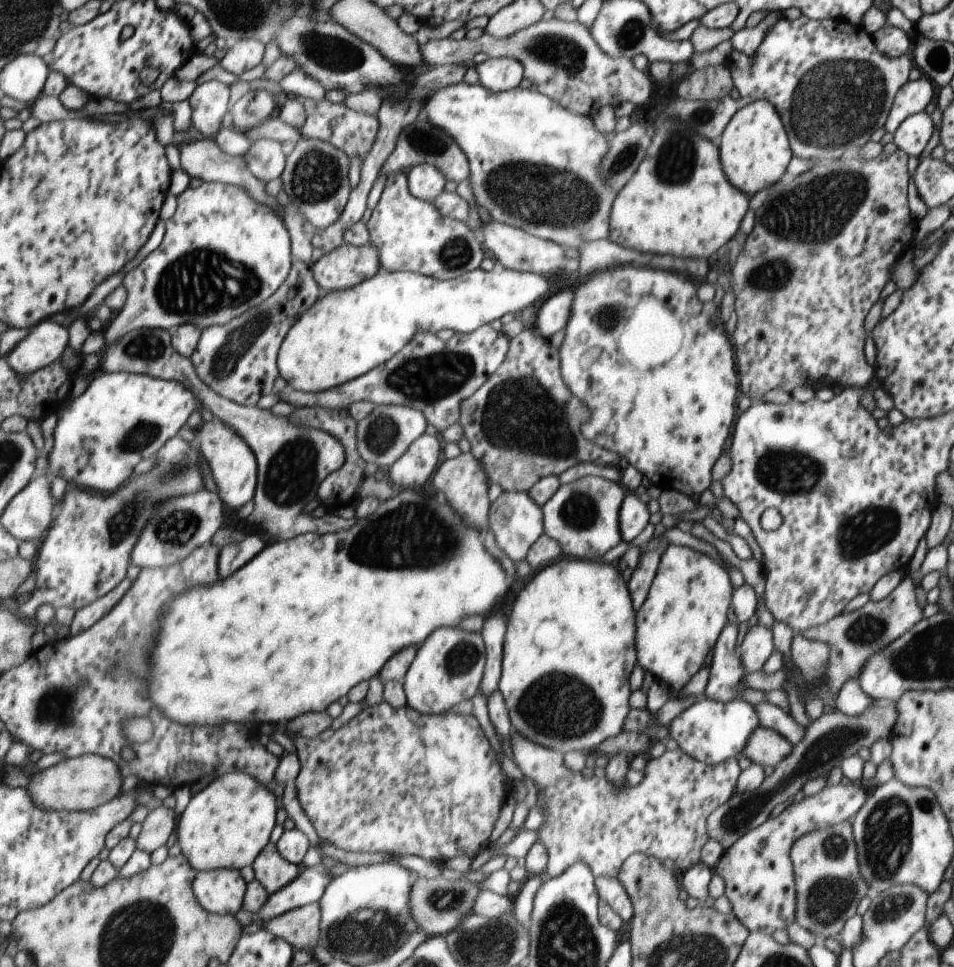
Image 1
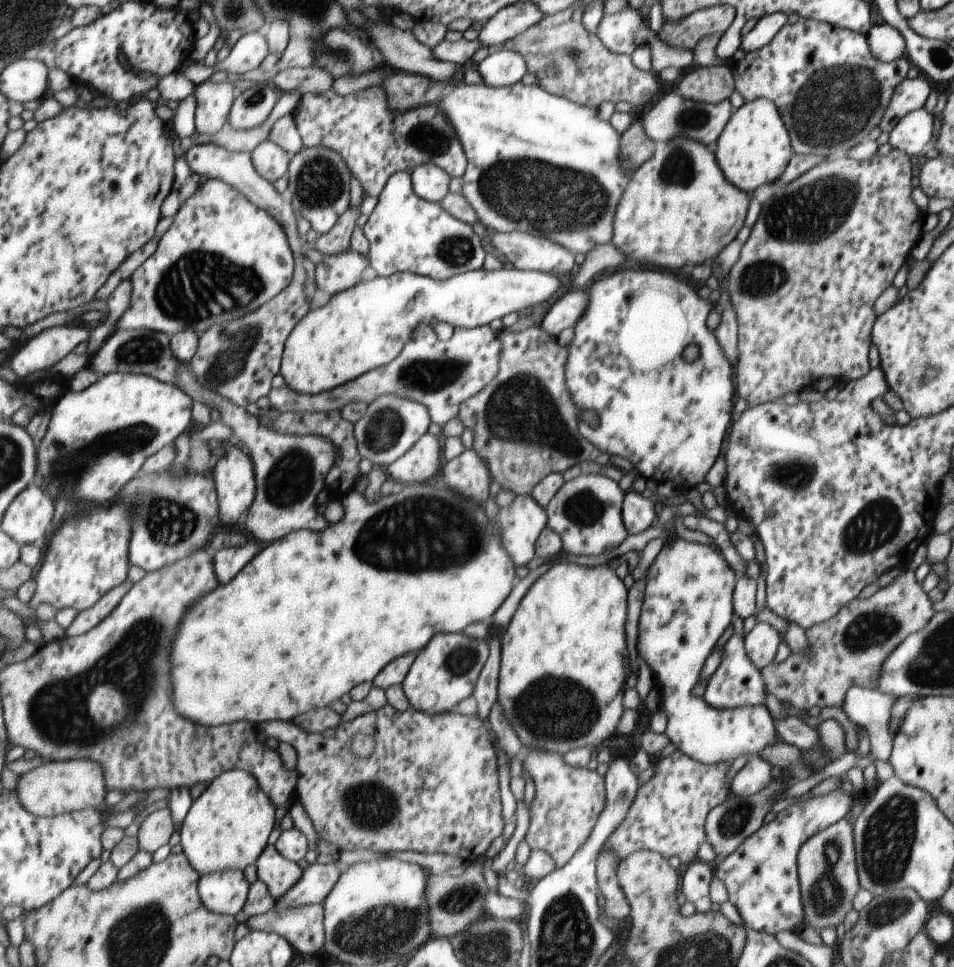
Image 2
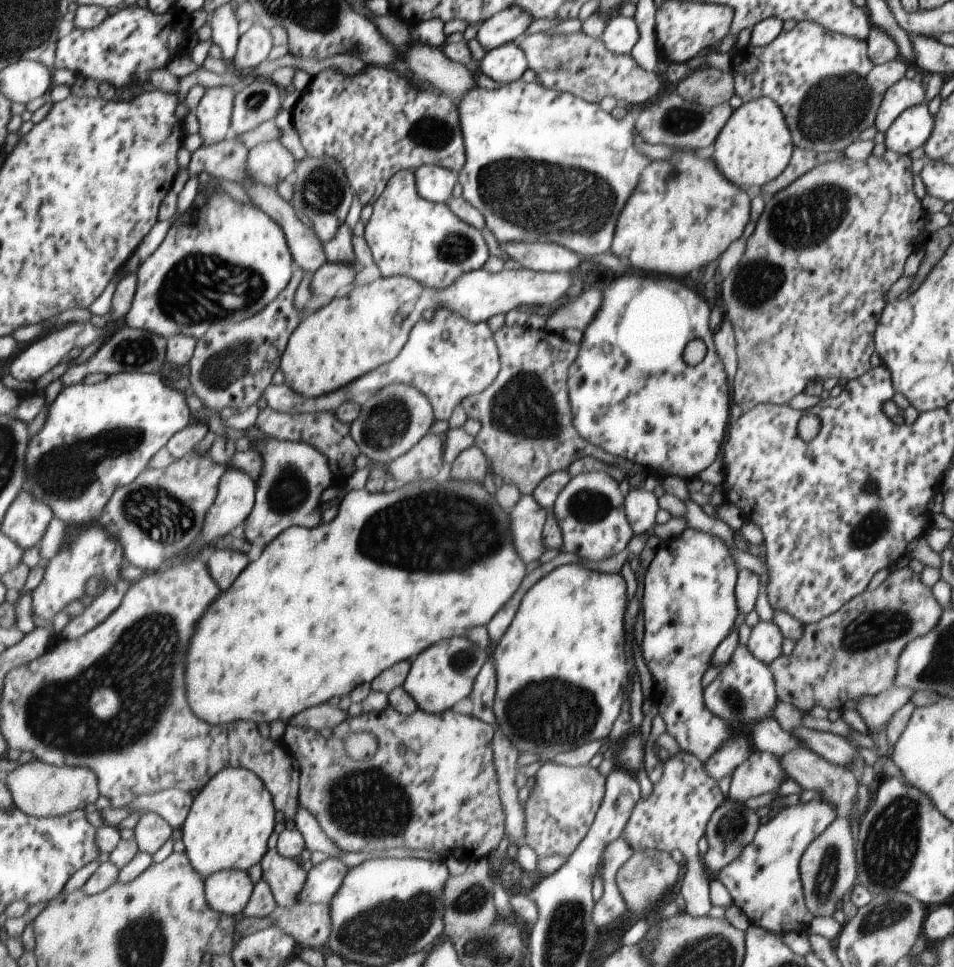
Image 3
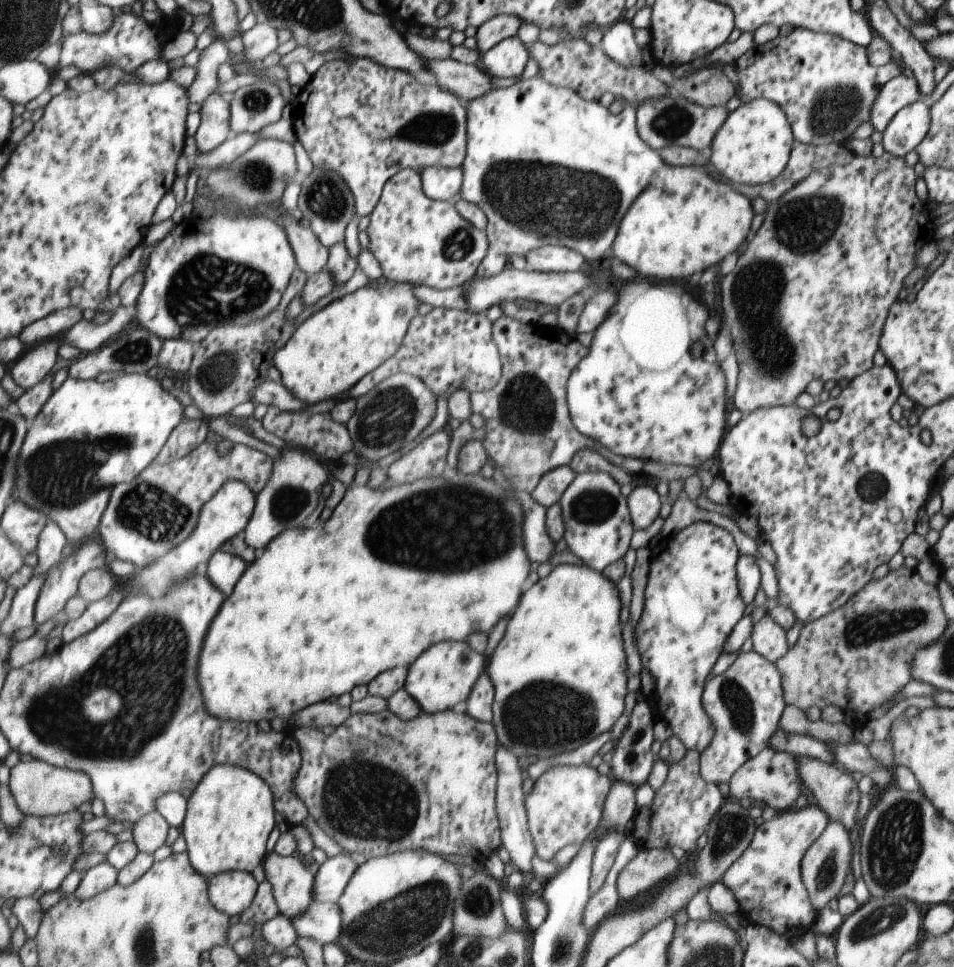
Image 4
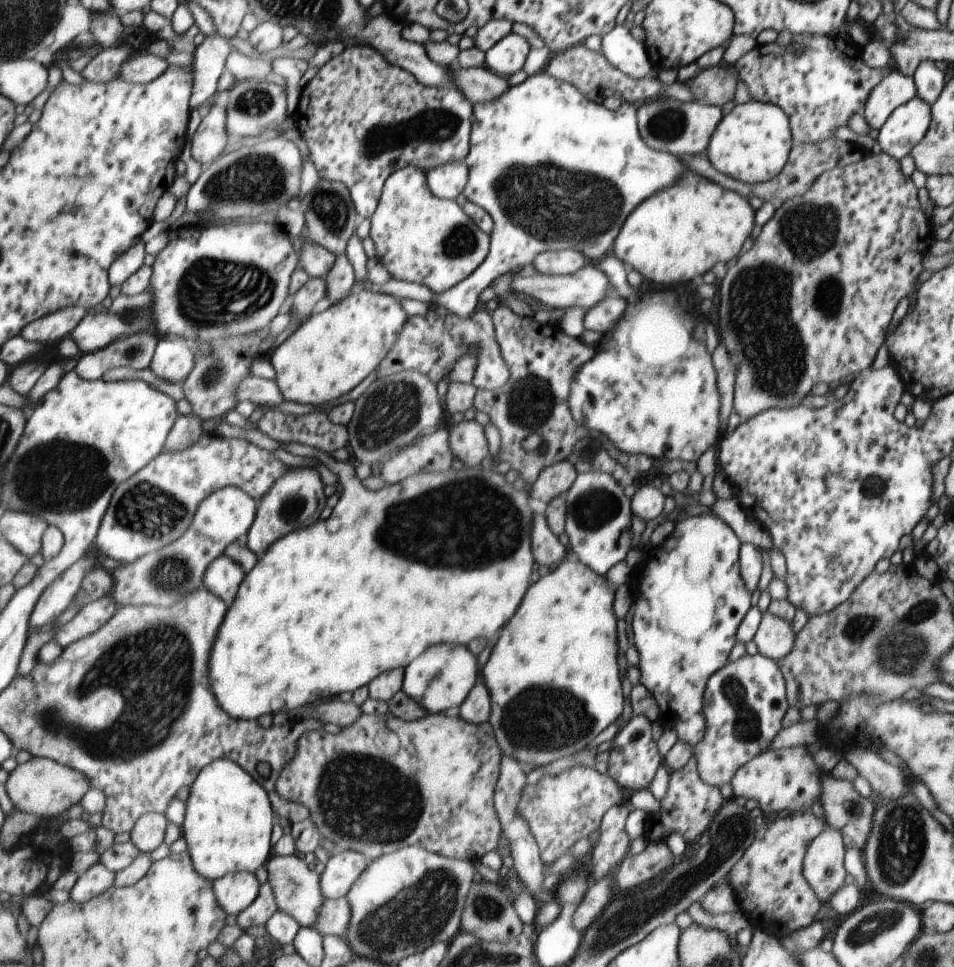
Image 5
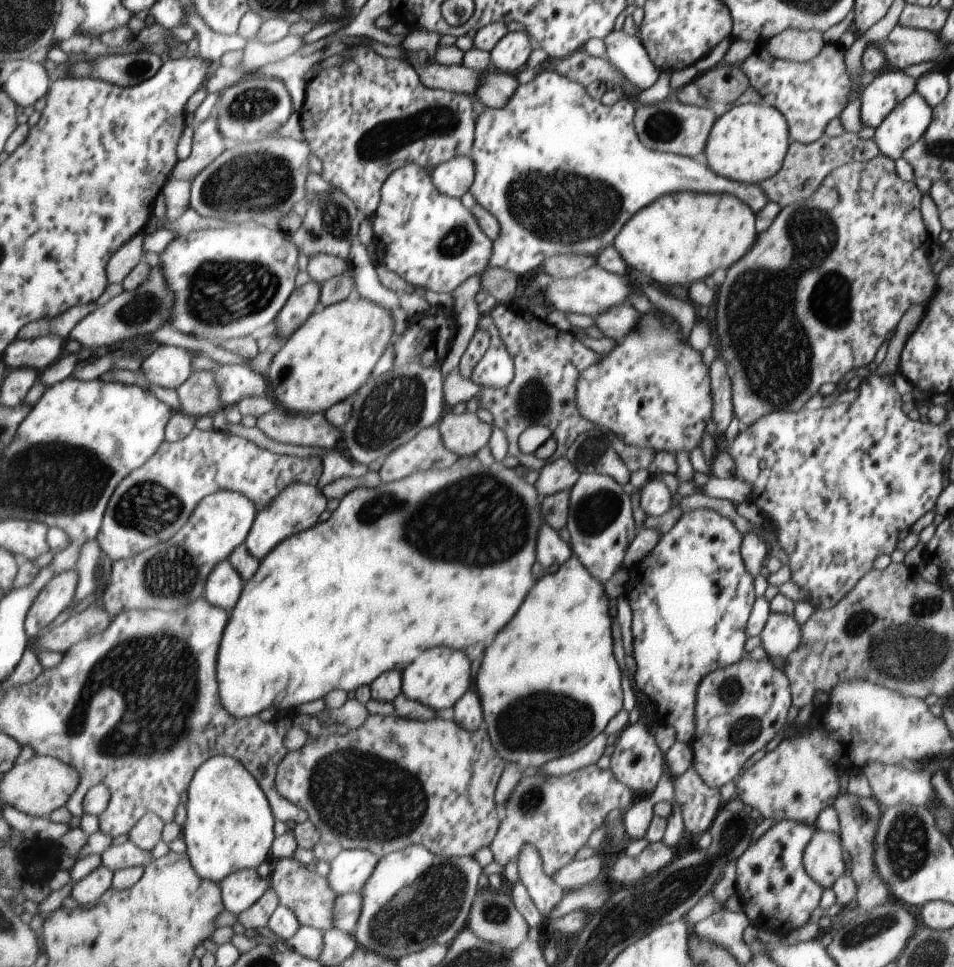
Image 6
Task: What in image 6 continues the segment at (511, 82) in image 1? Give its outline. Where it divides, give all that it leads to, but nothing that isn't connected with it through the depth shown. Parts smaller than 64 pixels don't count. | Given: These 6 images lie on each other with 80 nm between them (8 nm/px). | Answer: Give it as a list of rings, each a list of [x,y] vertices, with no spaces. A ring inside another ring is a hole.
[[[508,32],[488,51],[490,67],[504,72],[517,72],[531,52],[531,46],[523,32]]]

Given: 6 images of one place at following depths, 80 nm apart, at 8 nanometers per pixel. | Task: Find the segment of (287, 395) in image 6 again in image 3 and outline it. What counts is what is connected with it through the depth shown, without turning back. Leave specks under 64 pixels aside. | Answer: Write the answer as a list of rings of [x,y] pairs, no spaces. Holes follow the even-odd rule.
[[[507,265],[496,273],[487,272],[483,268],[466,272],[445,288],[431,288],[408,276],[379,277],[369,284],[350,287],[347,296],[332,299],[328,305],[303,319],[303,322],[290,336],[290,342],[282,356],[280,370],[284,374],[284,382],[295,392],[309,398],[322,397],[330,392],[338,391],[339,388],[349,386],[351,382],[361,378],[366,372],[373,371],[374,368],[393,360],[406,344],[410,331],[425,310],[445,309],[459,318],[475,324],[475,322],[485,322],[495,314],[505,314],[511,308],[517,310],[517,306],[551,304],[551,302],[555,302],[555,298],[559,300],[567,292],[571,281],[573,281],[571,274],[568,273],[530,271],[523,267],[517,269],[513,265]]]

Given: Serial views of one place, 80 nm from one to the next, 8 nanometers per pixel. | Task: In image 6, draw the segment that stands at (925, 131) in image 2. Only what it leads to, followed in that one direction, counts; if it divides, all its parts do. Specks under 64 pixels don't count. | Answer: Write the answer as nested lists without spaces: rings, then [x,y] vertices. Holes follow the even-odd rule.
[[[915,91],[879,123],[871,139],[881,155],[895,160],[926,131],[931,115],[932,108]]]

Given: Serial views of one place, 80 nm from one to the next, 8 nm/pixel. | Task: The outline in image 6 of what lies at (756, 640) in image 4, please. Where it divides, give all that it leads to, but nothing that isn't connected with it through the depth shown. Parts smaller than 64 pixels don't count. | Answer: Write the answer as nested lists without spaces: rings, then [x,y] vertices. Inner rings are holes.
[[[770,613],[758,636],[767,657],[785,660],[799,647],[801,625],[792,615]]]

